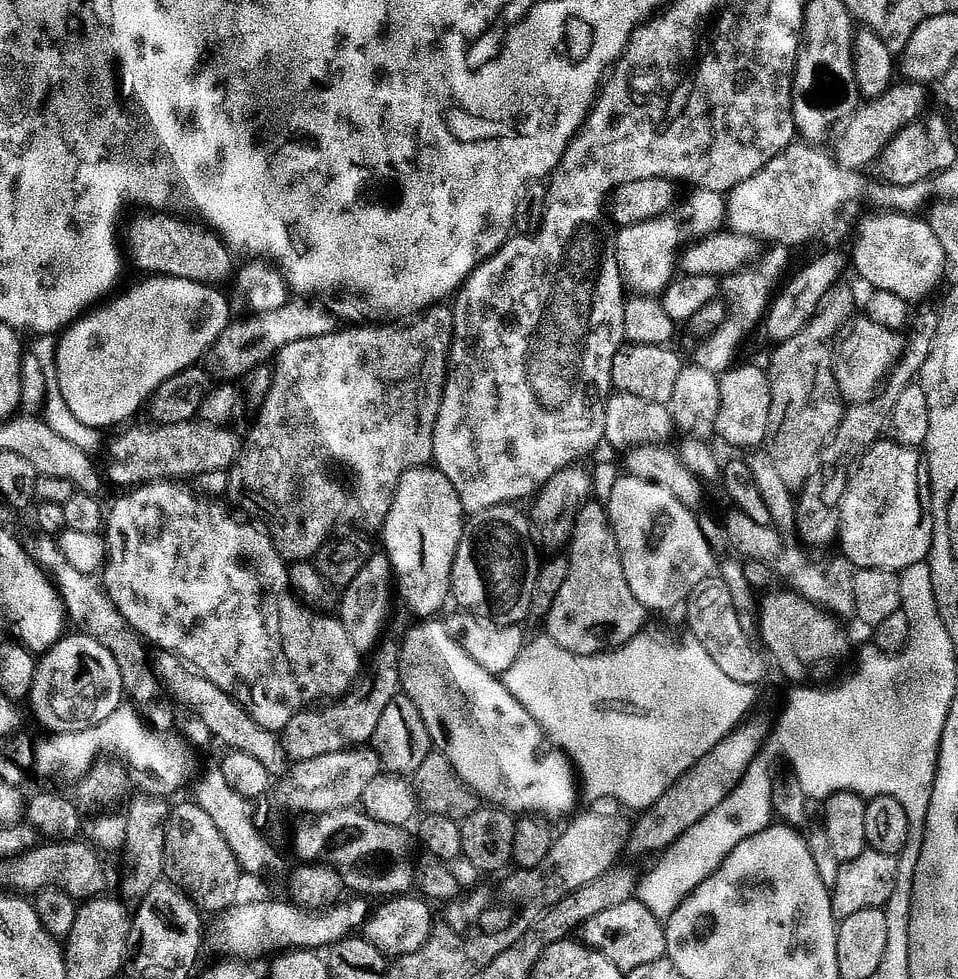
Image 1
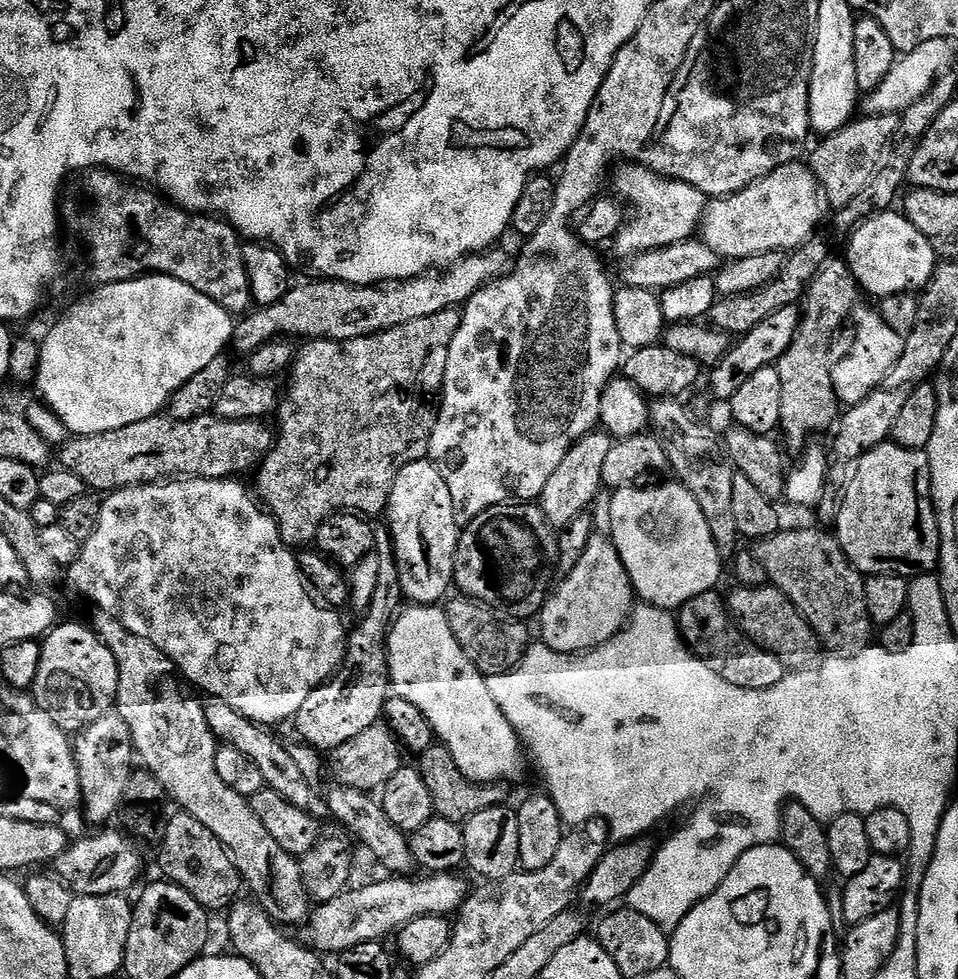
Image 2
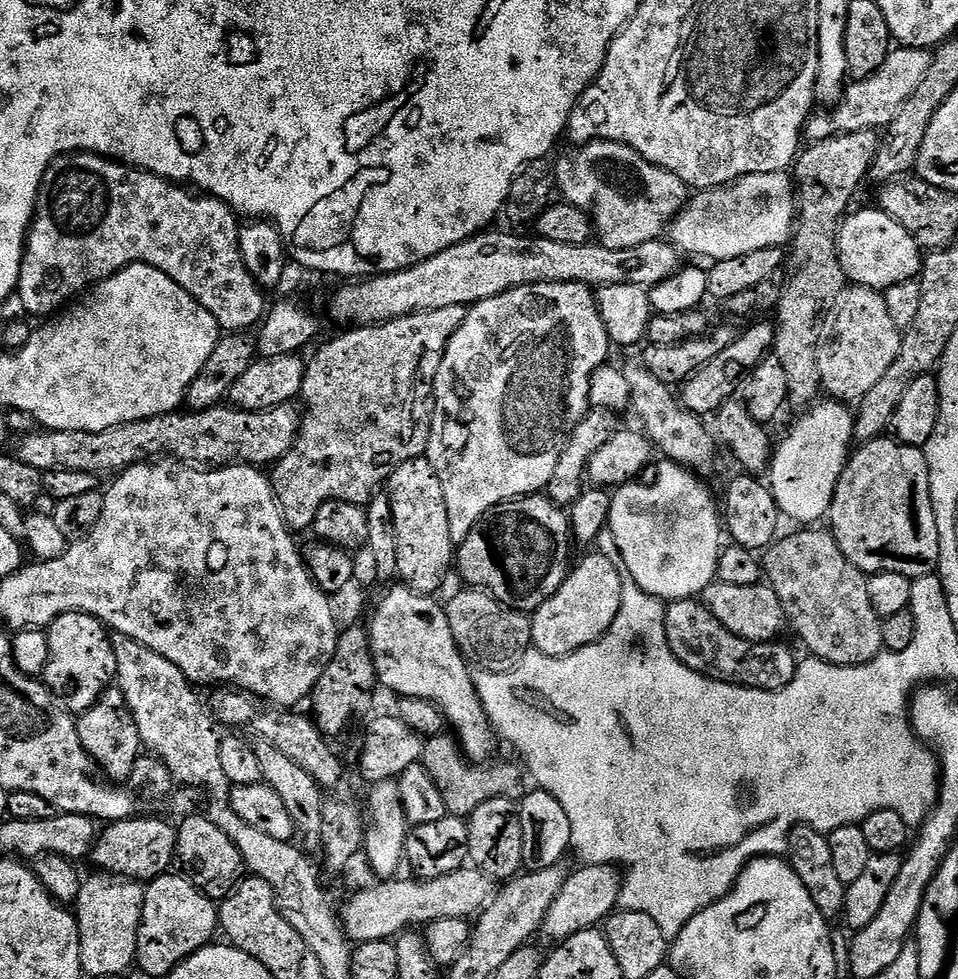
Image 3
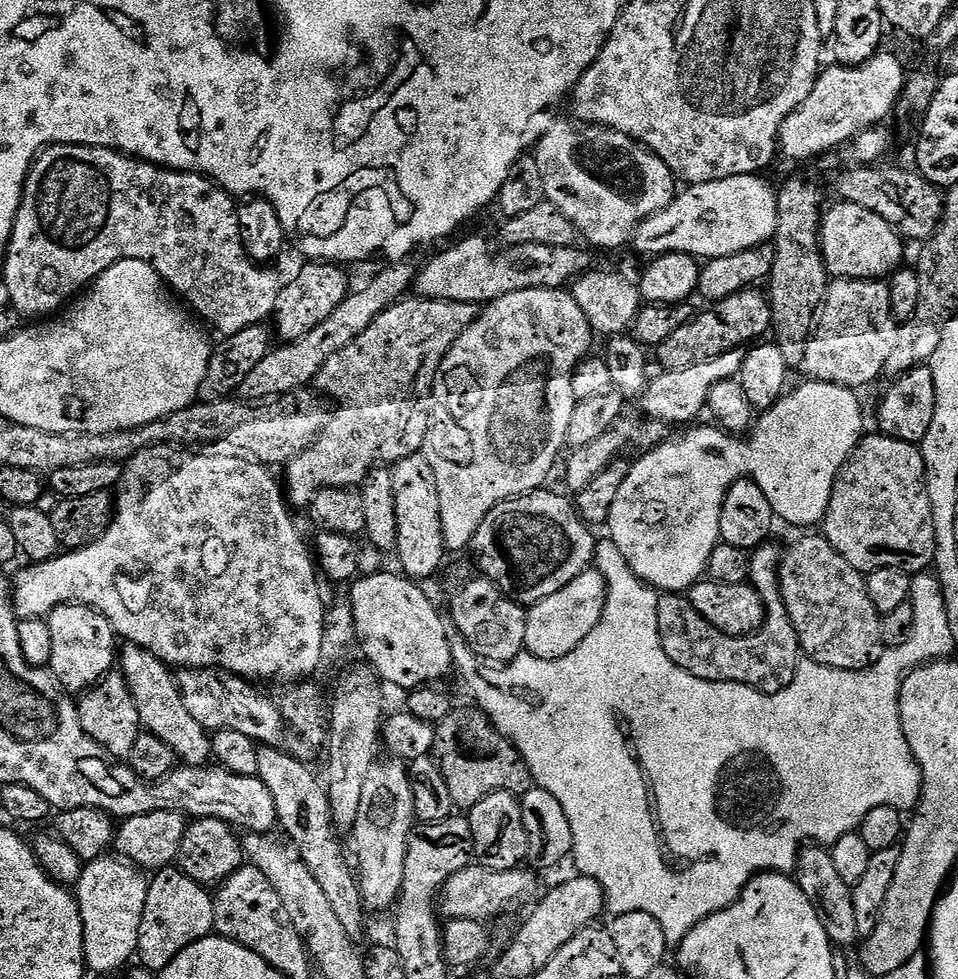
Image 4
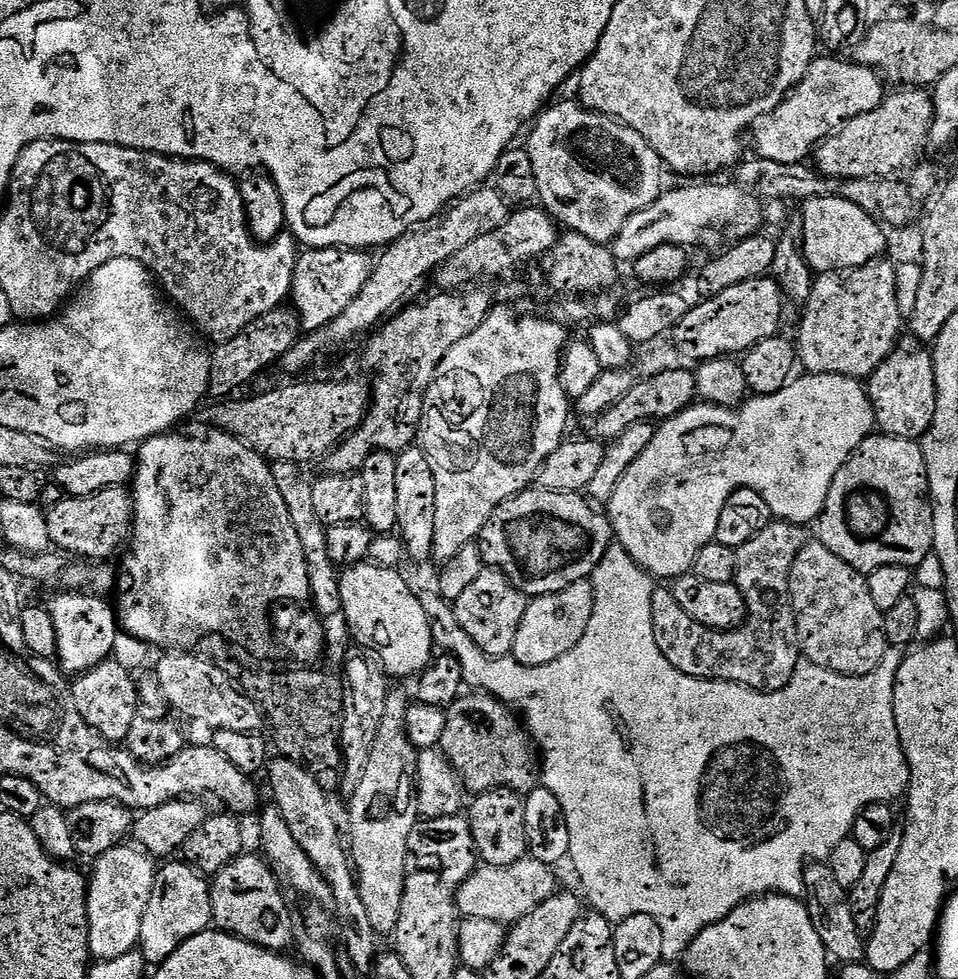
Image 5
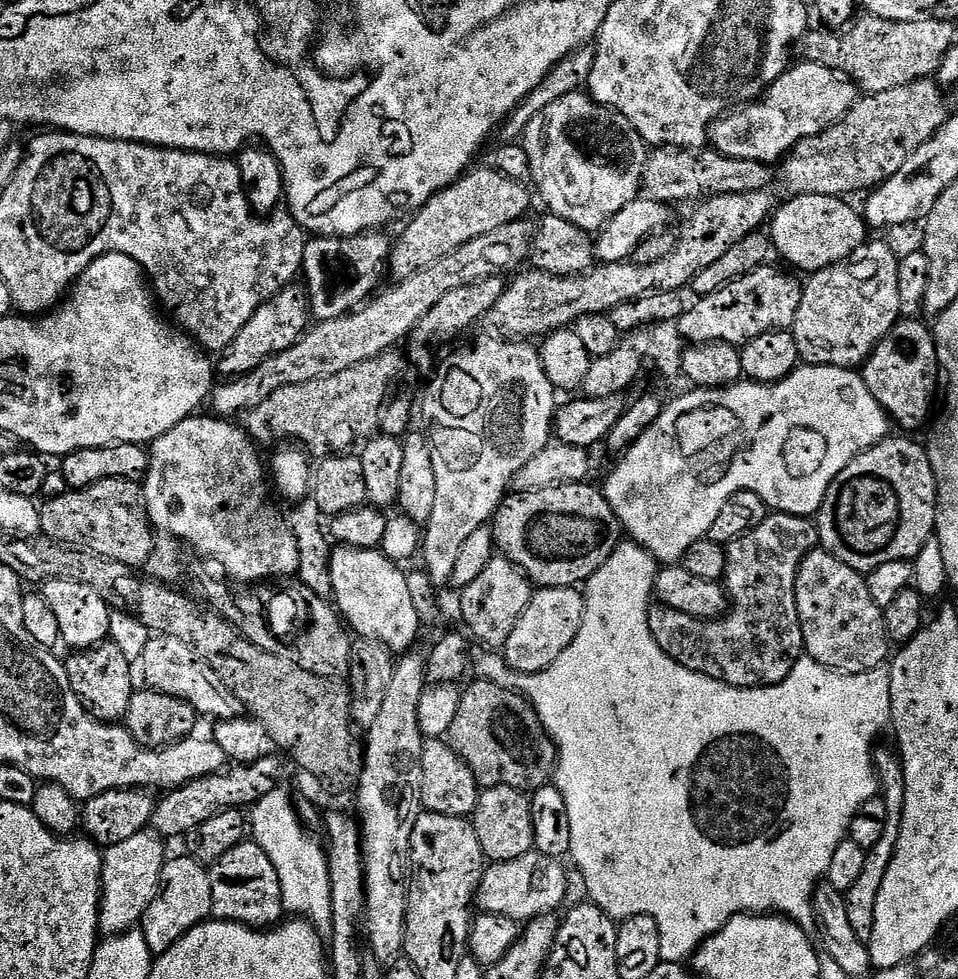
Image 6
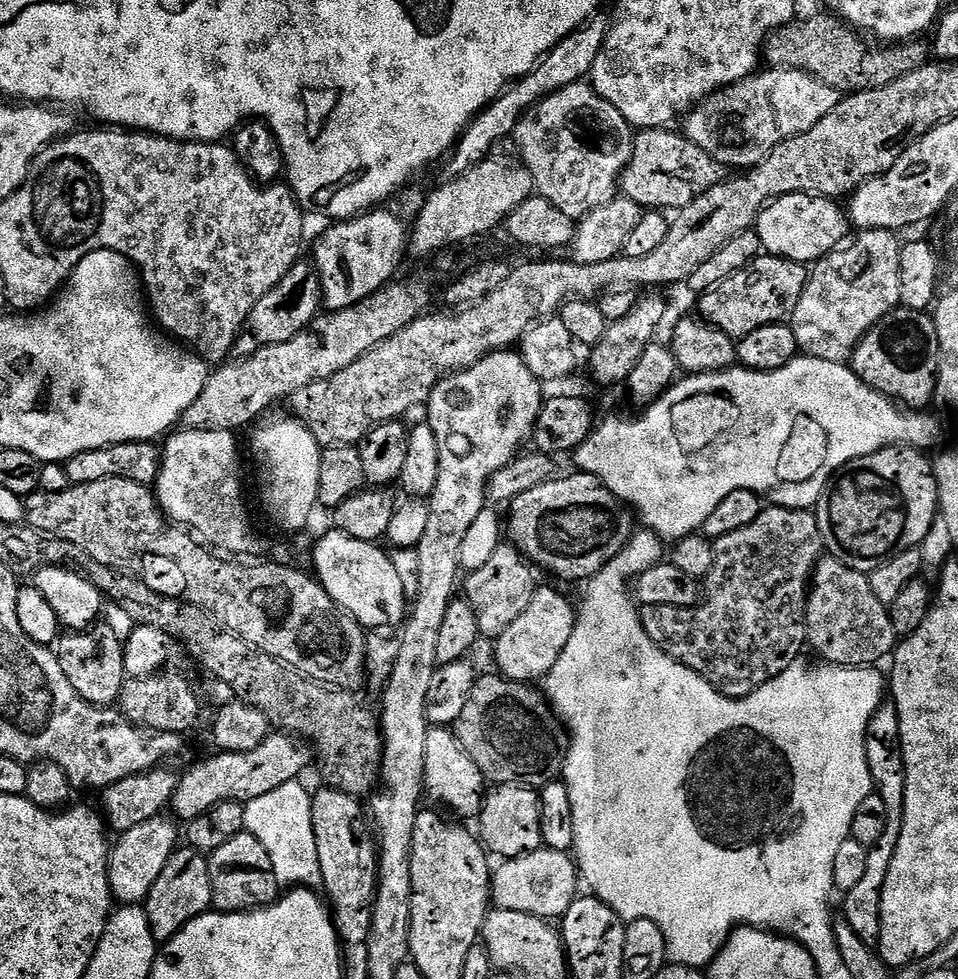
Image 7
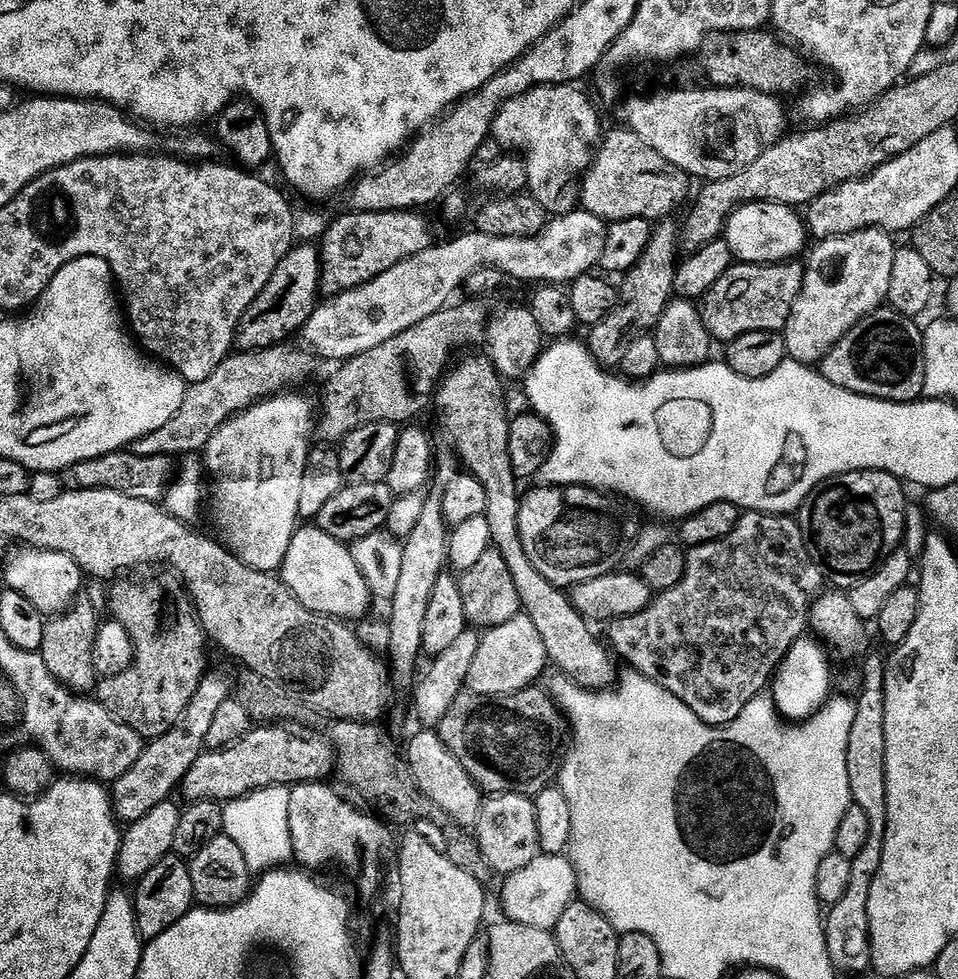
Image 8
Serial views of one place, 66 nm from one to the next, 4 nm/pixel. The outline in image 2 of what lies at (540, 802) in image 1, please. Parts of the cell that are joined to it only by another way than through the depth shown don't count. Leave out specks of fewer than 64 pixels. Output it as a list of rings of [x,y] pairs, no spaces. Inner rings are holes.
[[[405,607],[393,619],[386,647],[391,691],[422,710],[433,737],[454,758],[467,780],[496,786],[504,782],[500,780],[523,774],[526,752],[517,729],[512,729],[499,702],[492,697],[484,673],[466,658],[443,607]]]

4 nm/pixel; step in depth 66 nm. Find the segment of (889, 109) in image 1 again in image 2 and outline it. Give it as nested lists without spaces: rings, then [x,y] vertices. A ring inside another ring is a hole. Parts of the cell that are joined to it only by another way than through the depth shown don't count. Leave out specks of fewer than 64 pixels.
[[[864,116],[846,125],[841,132],[835,132],[819,141],[821,144],[812,152],[810,169],[827,203],[829,200],[833,204],[833,209],[846,206],[874,178],[889,149],[888,139],[892,135],[895,137],[897,132],[898,120],[895,116]]]

